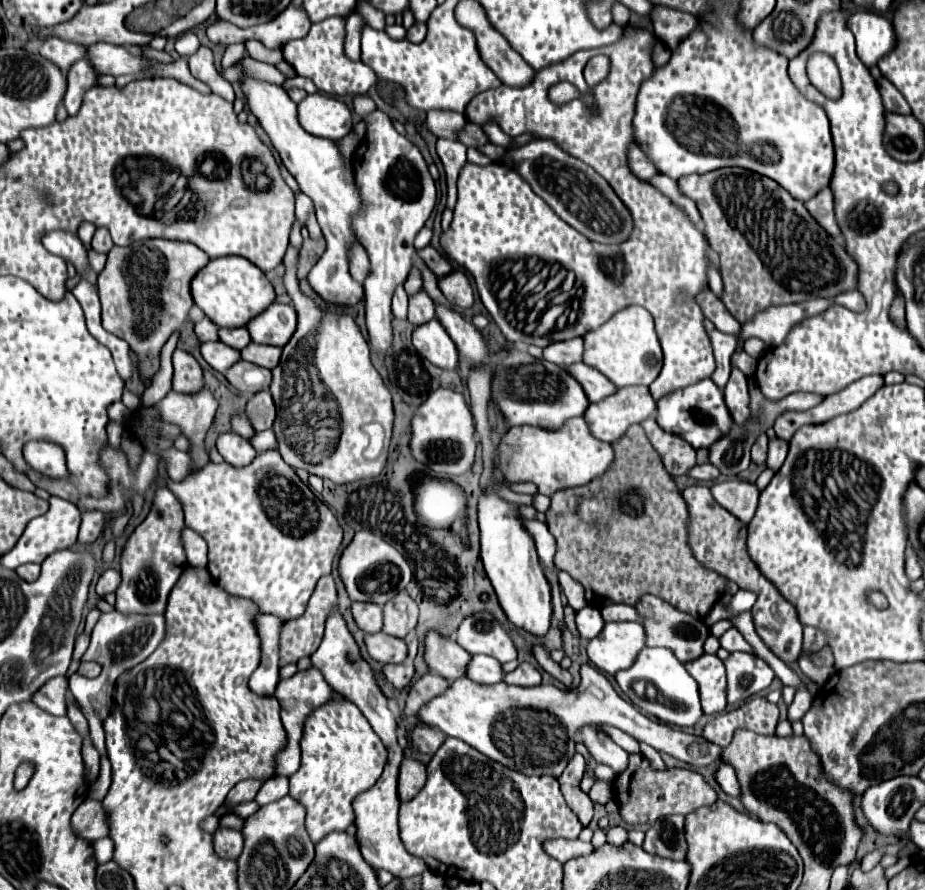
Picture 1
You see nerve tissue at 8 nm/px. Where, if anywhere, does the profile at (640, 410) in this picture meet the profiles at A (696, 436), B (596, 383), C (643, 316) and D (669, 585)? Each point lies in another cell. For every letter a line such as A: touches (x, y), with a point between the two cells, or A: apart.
A: touches (657, 409)
B: touches (605, 397)
C: touches (634, 385)
D: touches (625, 432)

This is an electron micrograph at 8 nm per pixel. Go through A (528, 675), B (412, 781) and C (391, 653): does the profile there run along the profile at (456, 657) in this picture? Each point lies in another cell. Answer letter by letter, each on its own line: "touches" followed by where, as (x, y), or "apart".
A: apart
B: apart
C: apart

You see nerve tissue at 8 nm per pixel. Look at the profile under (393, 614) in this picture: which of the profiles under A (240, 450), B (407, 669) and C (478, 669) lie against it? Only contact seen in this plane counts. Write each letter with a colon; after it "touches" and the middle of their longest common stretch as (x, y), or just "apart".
A: apart
B: apart
C: apart

